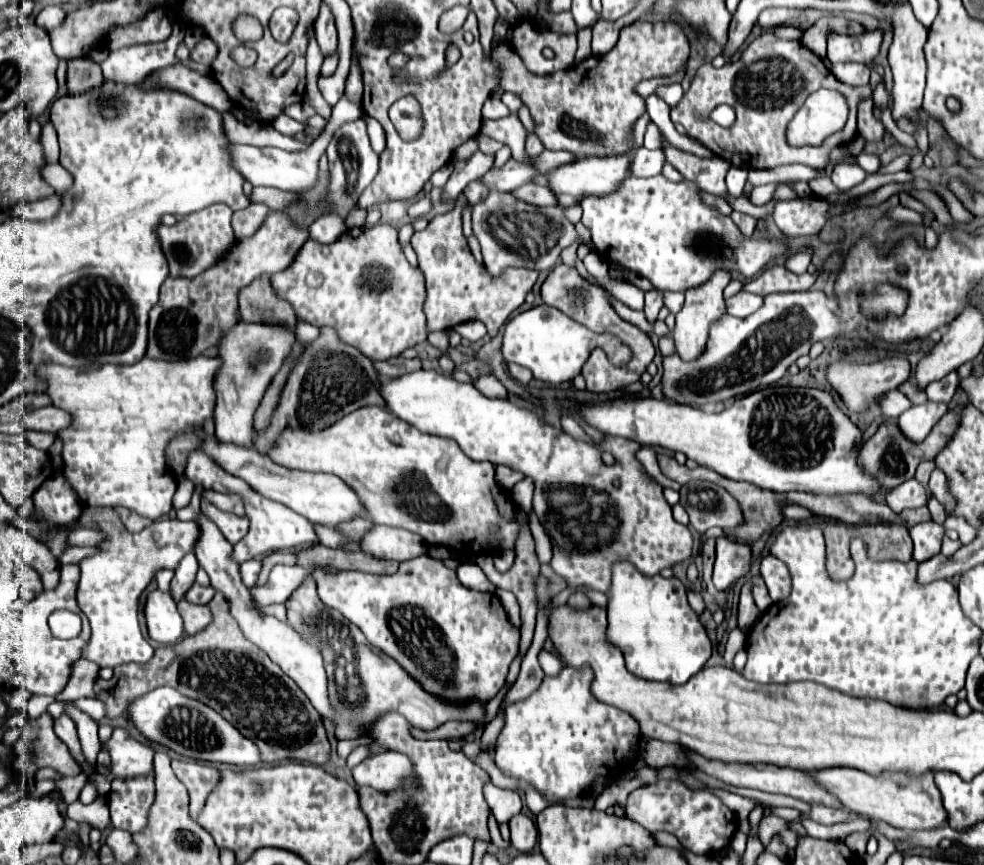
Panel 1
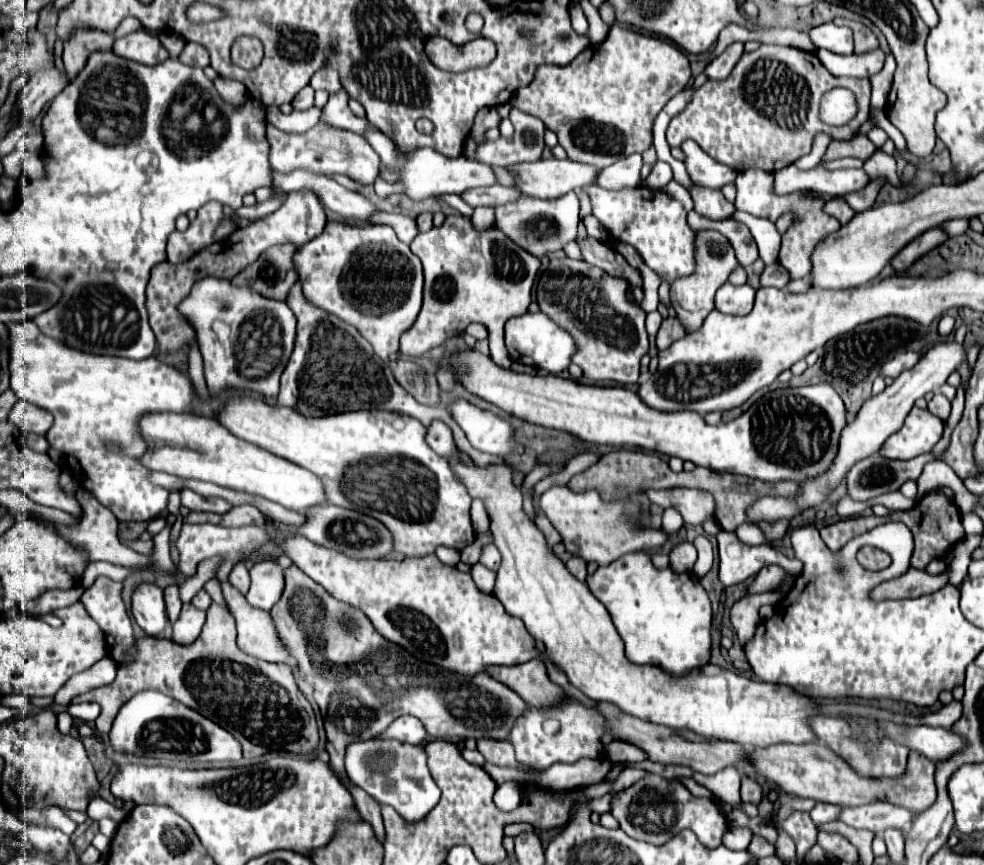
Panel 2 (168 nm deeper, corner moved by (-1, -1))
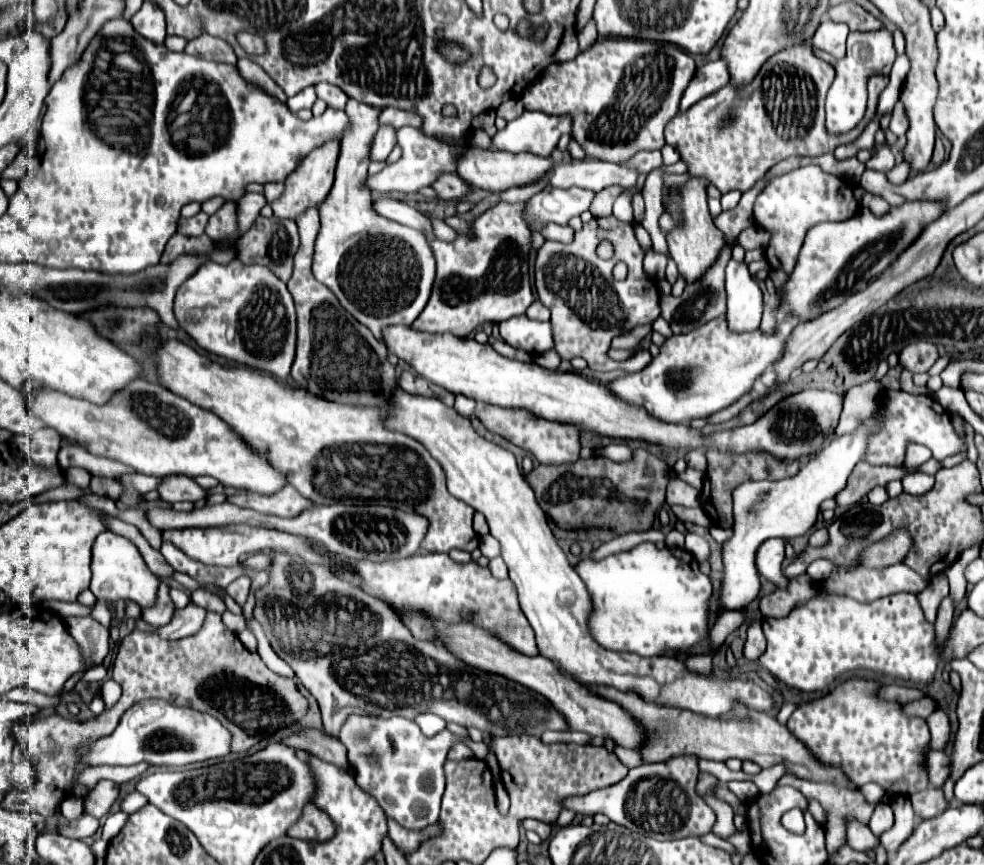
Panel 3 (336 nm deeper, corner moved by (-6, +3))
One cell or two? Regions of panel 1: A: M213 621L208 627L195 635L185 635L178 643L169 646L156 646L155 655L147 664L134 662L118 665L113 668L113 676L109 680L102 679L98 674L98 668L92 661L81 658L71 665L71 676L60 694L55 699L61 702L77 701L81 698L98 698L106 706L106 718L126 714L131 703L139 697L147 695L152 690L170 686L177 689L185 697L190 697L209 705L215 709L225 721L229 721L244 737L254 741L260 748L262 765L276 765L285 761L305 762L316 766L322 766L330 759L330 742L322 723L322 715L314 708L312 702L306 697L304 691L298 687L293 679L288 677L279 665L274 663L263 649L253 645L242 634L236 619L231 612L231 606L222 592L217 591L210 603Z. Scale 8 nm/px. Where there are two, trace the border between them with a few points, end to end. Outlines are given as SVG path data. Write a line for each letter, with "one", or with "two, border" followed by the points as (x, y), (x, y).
A: one

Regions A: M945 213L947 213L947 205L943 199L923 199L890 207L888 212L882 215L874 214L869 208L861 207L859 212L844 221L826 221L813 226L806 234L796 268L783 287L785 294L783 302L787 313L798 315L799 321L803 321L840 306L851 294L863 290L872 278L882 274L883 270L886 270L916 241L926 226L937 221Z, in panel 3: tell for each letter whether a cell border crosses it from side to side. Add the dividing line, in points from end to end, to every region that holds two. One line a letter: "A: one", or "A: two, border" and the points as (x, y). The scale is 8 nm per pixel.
A: one

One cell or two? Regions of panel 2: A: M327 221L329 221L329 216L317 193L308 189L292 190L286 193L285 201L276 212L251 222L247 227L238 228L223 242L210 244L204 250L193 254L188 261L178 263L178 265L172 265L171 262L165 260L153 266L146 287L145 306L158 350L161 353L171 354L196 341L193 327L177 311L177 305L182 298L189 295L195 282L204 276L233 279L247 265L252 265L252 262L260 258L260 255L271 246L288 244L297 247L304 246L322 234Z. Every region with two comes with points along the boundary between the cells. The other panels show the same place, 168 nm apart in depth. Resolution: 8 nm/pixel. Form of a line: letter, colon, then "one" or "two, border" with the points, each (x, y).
A: one

